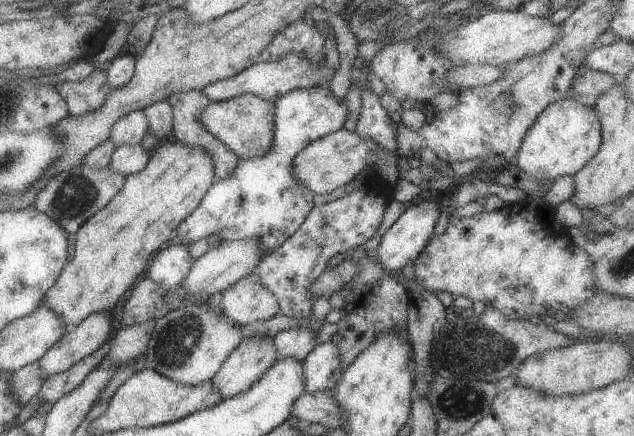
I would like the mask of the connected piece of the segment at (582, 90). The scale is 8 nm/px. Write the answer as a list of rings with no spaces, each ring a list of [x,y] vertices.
[[[589,69],[584,75],[578,77],[572,89],[572,97],[584,105],[594,107],[596,100],[618,81],[609,73]]]

